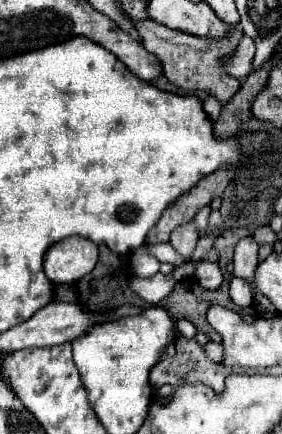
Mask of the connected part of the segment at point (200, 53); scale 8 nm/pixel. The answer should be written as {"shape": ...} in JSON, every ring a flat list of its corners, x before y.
{"shape":[[144,20,144,22,136,22,136,30,142,38,142,44,148,52,156,54,164,66,164,76,176,84,178,88,186,88,186,90,202,90,212,94,214,98,218,98,220,104,226,104,242,86,238,78,232,78,230,74,224,72,224,68,220,66,218,58,222,54,232,52,238,46,238,40,242,36,242,26,230,26,230,36,226,40,208,40,208,38,200,38,200,36,186,36,186,32,178,32,178,30,170,30,154,20]]}

